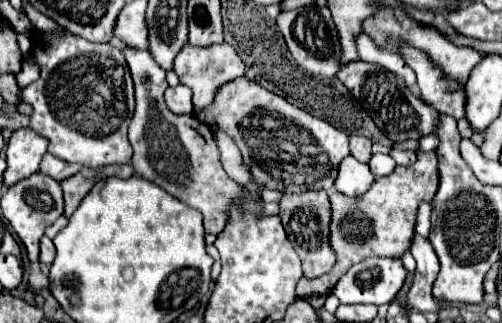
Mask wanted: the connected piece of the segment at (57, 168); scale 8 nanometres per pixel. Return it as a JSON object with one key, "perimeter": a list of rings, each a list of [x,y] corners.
{"perimeter":[[[44,154],[42,164],[40,164],[40,172],[42,172],[42,174],[50,174],[50,176],[56,178],[58,182],[62,182],[64,178],[70,178],[70,176],[74,176],[76,172],[80,172],[80,168],[74,166],[74,164],[62,162],[62,160],[54,158],[52,154]]]}

